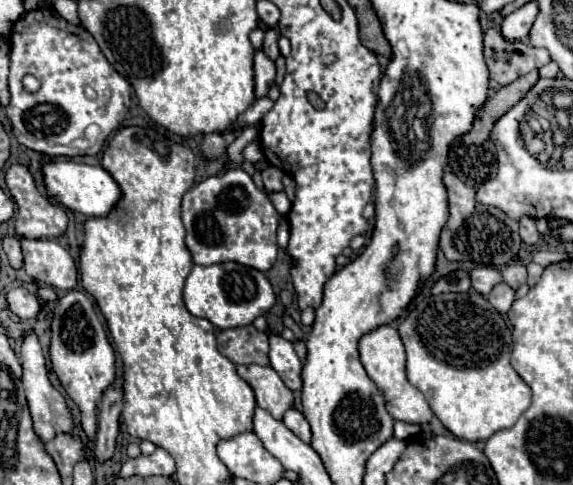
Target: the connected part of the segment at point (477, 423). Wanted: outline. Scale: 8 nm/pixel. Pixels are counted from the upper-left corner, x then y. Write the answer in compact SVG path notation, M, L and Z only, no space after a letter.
M467 291L467 293L447 293L447 295L431 295L427 297L425 301L419 301L415 303L407 315L403 317L403 321L399 323L399 335L403 339L403 345L405 345L405 351L407 351L407 379L411 385L415 385L423 395L425 399L429 401L435 417L459 439L465 439L465 441L487 441L493 433L501 431L501 429L507 429L507 427L513 427L515 421L519 419L519 415L531 405L531 389L529 385L519 377L519 373L511 367L509 359L511 359L511 331L507 327L507 323L503 321L501 313L497 313L497 309L493 309L493 305L483 297L479 295L477 291Z

